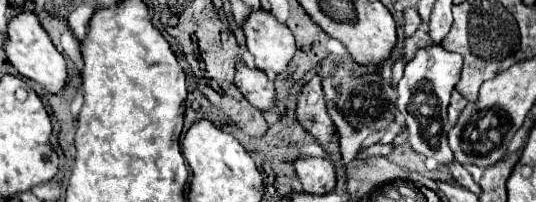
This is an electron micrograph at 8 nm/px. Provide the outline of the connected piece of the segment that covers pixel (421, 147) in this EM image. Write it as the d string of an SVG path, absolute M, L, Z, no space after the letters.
M426 45L420 47L412 61L406 63L404 77L398 83L398 111L404 115L408 125L408 143L412 149L420 155L434 157L440 167L446 167L454 161L454 155L448 147L446 133L448 133L448 115L446 107L450 103L450 93L454 91L454 85L460 79L462 69L462 55L444 51L440 45Z

